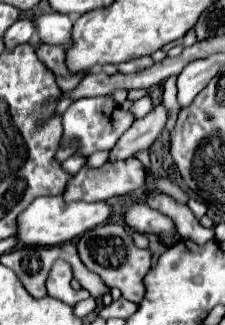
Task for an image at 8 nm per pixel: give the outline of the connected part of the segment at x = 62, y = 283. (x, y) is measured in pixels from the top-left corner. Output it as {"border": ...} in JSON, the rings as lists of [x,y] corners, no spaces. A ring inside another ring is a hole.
{"border":[[[57,260],[53,264],[53,270],[51,270],[49,278],[47,278],[47,292],[49,292],[49,296],[53,296],[57,300],[63,300],[69,306],[75,306],[77,302],[89,298],[89,292],[85,292],[83,288],[81,290],[73,290],[71,288],[71,278],[73,276],[71,276],[69,264],[63,262],[63,260]]]}

